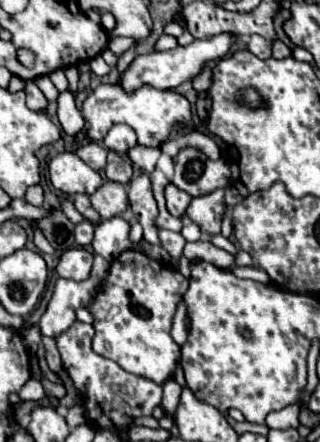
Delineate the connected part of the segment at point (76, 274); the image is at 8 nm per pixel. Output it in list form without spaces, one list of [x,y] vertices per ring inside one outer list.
[[[72,247],[60,255],[58,265],[56,265],[56,273],[64,279],[84,281],[90,275],[92,261],[94,261],[92,253],[88,253],[84,247]]]

